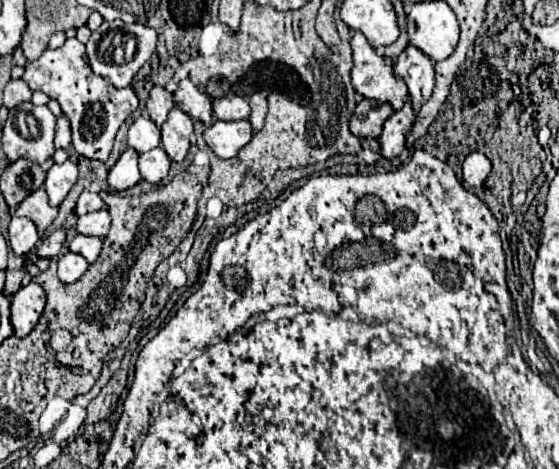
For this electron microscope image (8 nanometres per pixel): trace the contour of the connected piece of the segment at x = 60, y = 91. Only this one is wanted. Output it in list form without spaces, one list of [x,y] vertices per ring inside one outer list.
[[[68,38],[64,46],[46,50],[38,60],[28,62],[22,80],[30,86],[30,90],[42,90],[50,98],[58,100],[62,112],[70,118],[72,144],[76,152],[90,160],[108,160],[120,124],[138,108],[138,96],[132,86],[116,90],[110,88],[106,80],[90,72],[90,64],[86,64],[86,48],[76,38]]]

